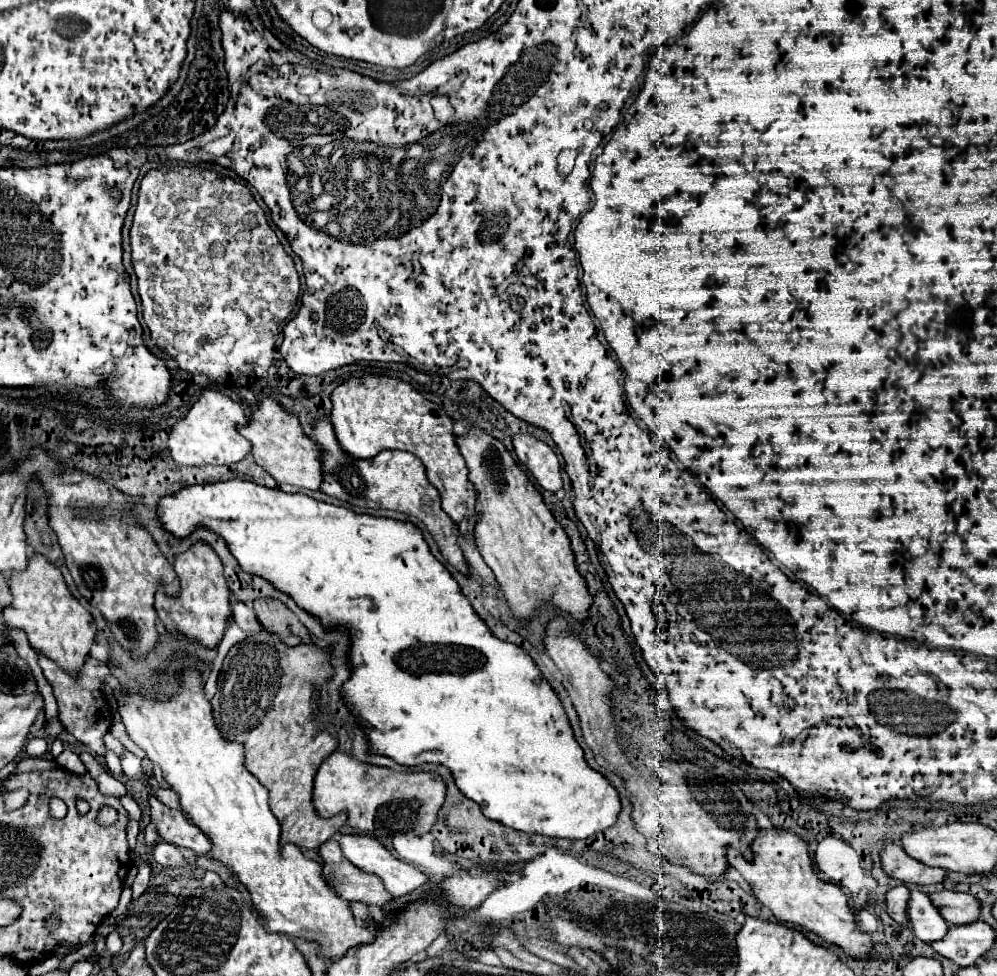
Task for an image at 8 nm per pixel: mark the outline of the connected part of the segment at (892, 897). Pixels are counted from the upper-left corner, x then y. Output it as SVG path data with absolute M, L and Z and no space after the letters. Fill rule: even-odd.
M900 885L900 887L894 887L886 893L886 911L888 915L900 923L900 925L906 925L908 923L908 917L906 917L906 903L908 903L908 887Z

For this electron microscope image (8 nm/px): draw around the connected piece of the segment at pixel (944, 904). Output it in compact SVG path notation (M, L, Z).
M938 891L928 895L932 905L940 911L940 915L950 925L964 925L974 923L980 917L980 903L970 893L958 893L958 891Z

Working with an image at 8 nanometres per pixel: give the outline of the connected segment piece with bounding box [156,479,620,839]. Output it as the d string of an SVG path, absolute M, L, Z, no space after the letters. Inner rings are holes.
M228 479L208 485L192 485L184 487L178 493L166 495L160 499L156 507L156 515L164 531L174 535L176 539L186 539L190 533L194 533L198 527L204 527L216 535L220 535L230 553L236 557L240 569L250 575L258 575L266 581L270 581L278 591L290 595L300 609L310 613L320 621L322 627L344 627L350 633L350 651L348 661L352 665L350 679L342 685L340 697L346 703L348 709L358 713L358 721L364 729L364 735L368 739L368 753L374 755L386 755L394 759L398 765L414 767L422 763L438 763L450 769L456 787L462 795L478 803L478 807L484 811L484 817L504 823L510 829L524 831L524 833L538 833L546 837L566 837L566 839L588 839L590 835L604 831L610 827L618 813L620 813L620 799L618 791L588 763L584 761L584 751L576 743L574 733L570 729L568 717L562 709L562 703L554 689L546 683L546 679L540 675L538 667L534 665L532 657L518 645L506 643L496 639L490 629L484 625L484 621L472 611L472 605L462 595L458 583L448 573L448 569L430 553L428 543L424 541L420 529L412 523L394 521L386 517L370 517L370 515L358 515L344 507L336 507L324 501L316 501L308 495L300 493L282 493L276 489L268 489L262 485L256 485L252 481L242 479Z

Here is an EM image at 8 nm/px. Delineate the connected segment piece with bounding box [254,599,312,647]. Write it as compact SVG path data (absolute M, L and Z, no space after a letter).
M262 599L260 603L254 605L254 611L262 627L278 635L284 645L294 647L302 643L312 643L312 637L308 635L306 627L296 619L296 615L288 607L284 607L284 603Z

